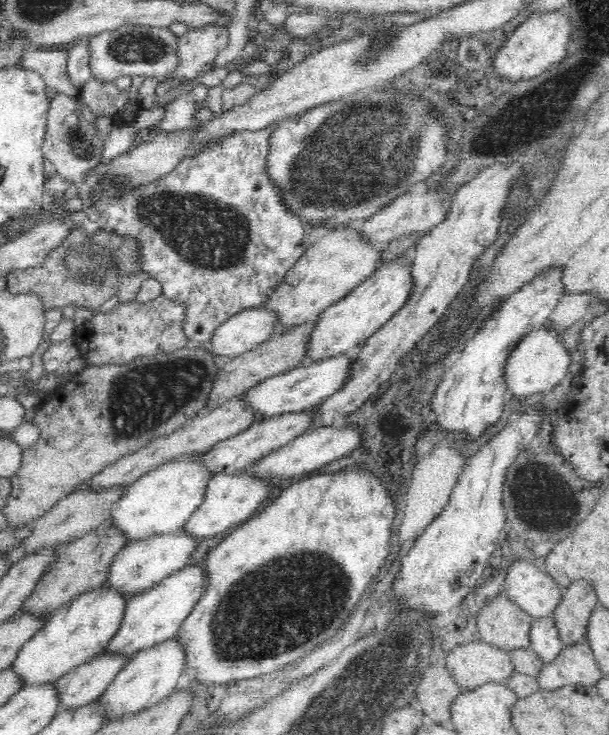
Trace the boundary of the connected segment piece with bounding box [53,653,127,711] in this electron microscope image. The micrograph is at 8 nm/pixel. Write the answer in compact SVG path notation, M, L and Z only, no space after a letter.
M100 653L53 682L58 710L80 708L95 702L123 667L126 658L117 654Z

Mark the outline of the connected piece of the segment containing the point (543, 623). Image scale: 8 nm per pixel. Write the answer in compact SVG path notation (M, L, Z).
M552 616L535 617L530 625L529 646L544 663L549 663L562 650L564 642L559 638L559 632Z

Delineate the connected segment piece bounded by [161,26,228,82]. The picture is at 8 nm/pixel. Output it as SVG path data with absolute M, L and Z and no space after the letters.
M206 26L202 30L190 29L177 37L176 68L161 80L188 82L202 74L202 70L228 46L228 31L221 26Z

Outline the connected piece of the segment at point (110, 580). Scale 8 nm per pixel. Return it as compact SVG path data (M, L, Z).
M183 529L168 534L150 536L146 540L126 543L107 566L104 587L117 592L126 600L136 594L142 594L164 581L164 578L168 578L173 572L184 568L192 552L196 550L196 546L198 546L198 539L188 538Z

